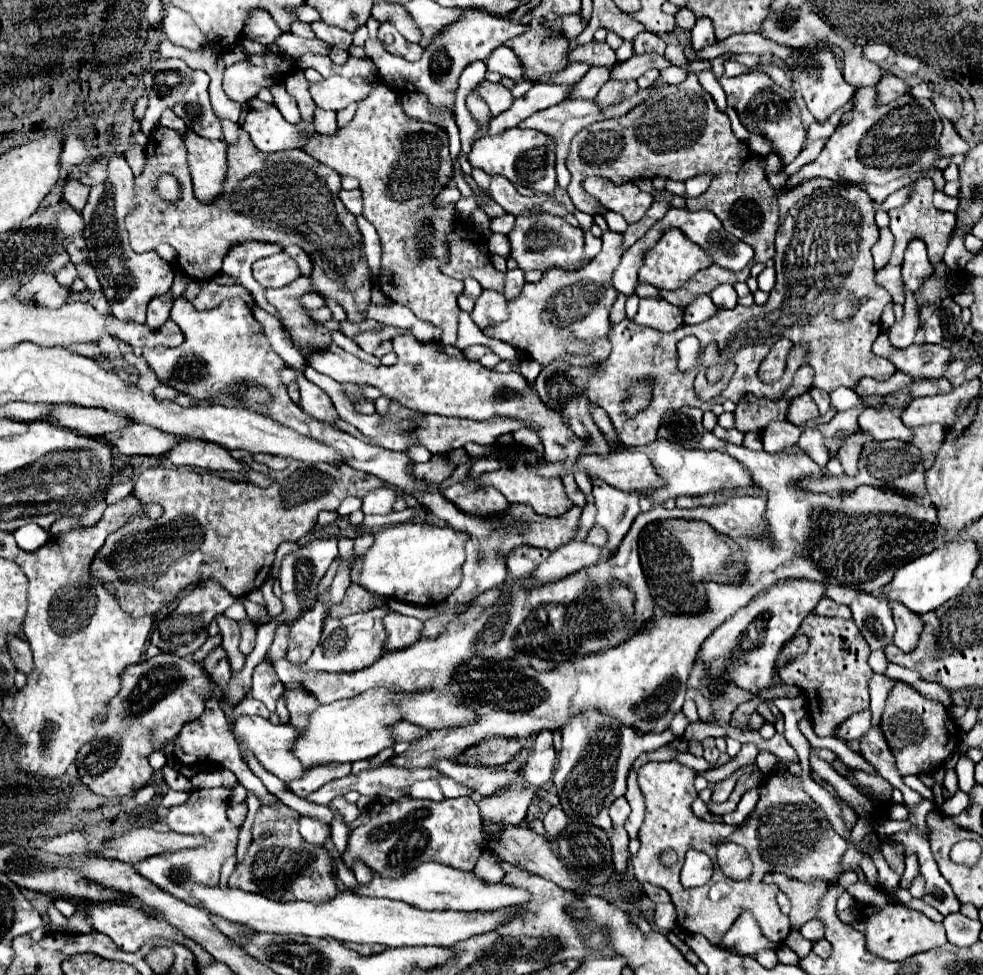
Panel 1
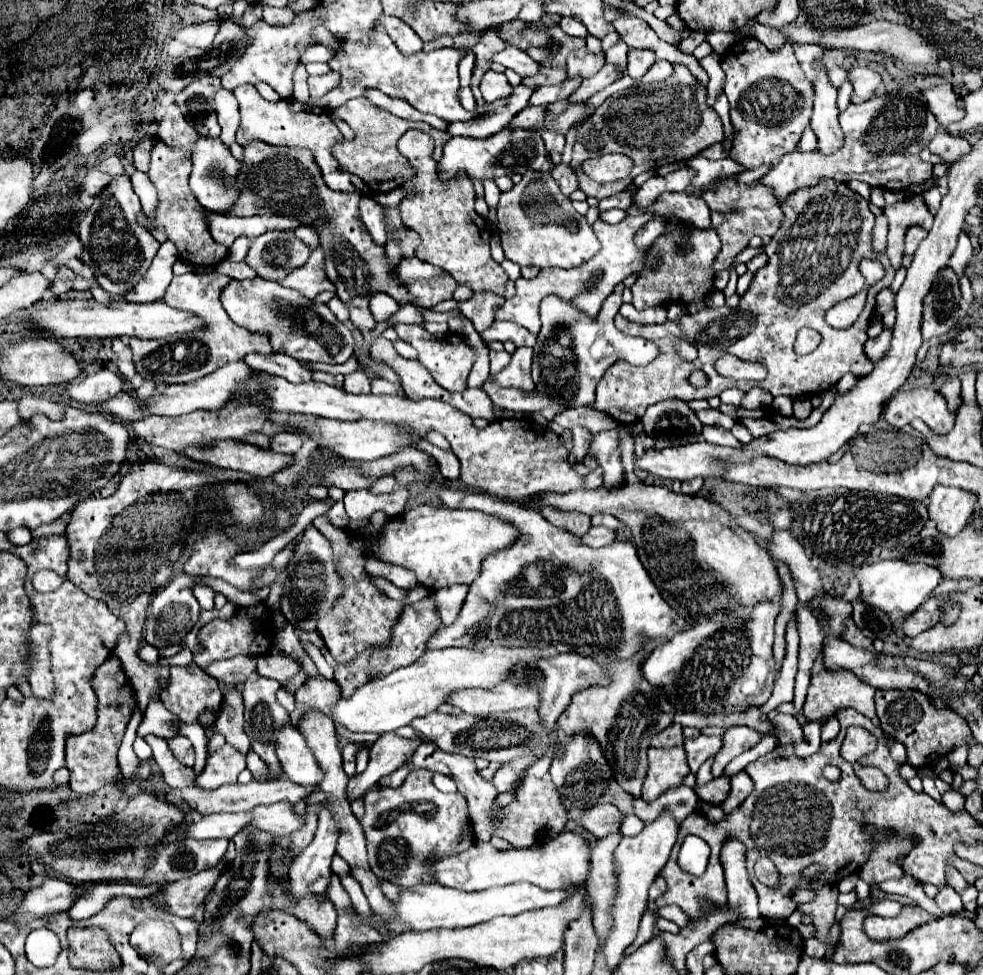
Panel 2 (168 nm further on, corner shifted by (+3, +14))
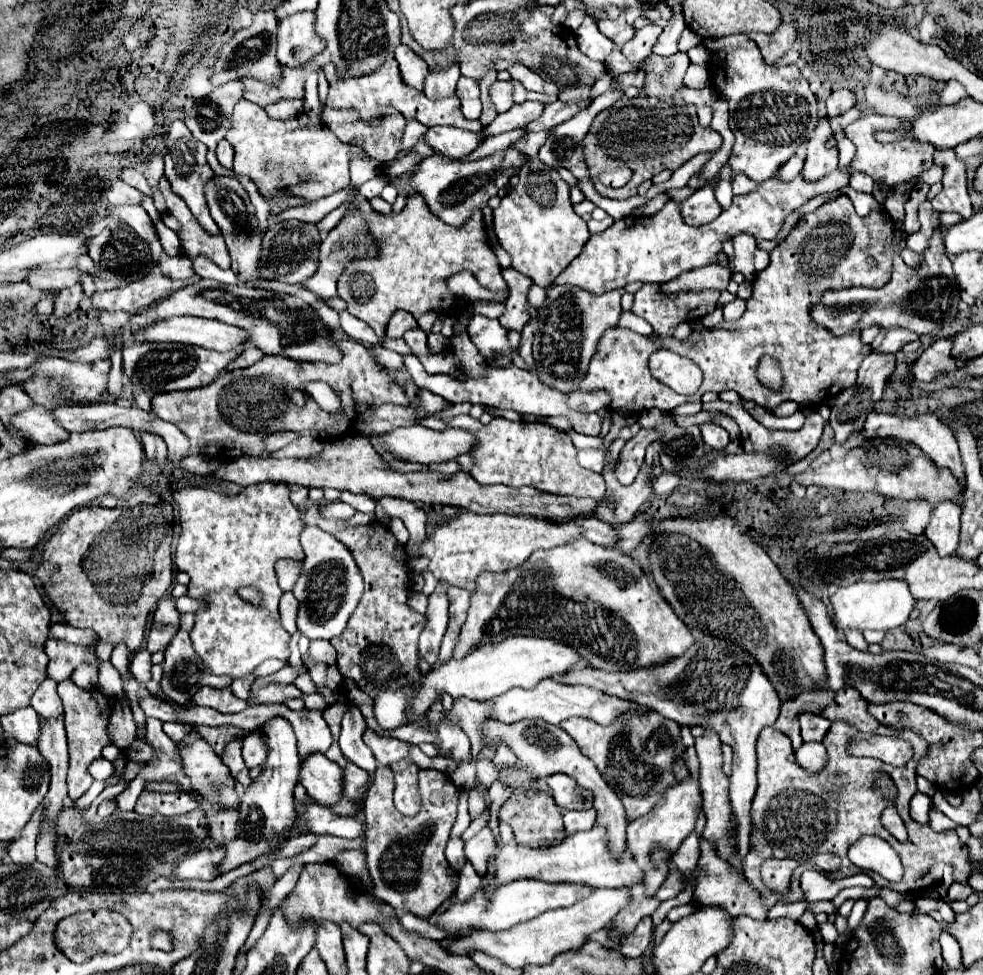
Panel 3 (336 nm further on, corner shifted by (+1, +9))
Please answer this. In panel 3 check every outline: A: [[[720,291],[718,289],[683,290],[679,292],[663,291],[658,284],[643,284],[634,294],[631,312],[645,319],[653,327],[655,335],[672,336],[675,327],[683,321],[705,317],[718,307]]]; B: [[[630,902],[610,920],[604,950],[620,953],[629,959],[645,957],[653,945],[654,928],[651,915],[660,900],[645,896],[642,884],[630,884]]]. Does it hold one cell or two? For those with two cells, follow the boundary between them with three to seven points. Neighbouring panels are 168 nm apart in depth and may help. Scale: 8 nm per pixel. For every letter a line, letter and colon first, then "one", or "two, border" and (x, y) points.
A: one
B: two, border (650, 916), (643, 917), (622, 939), (618, 946), (619, 952)

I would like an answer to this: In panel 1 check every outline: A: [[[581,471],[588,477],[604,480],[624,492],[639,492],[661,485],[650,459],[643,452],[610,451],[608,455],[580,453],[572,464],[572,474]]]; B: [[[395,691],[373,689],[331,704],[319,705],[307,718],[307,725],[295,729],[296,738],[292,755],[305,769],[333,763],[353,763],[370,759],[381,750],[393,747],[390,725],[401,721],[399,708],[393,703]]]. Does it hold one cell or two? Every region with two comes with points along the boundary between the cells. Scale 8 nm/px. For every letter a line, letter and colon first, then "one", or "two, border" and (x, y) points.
A: one
B: one

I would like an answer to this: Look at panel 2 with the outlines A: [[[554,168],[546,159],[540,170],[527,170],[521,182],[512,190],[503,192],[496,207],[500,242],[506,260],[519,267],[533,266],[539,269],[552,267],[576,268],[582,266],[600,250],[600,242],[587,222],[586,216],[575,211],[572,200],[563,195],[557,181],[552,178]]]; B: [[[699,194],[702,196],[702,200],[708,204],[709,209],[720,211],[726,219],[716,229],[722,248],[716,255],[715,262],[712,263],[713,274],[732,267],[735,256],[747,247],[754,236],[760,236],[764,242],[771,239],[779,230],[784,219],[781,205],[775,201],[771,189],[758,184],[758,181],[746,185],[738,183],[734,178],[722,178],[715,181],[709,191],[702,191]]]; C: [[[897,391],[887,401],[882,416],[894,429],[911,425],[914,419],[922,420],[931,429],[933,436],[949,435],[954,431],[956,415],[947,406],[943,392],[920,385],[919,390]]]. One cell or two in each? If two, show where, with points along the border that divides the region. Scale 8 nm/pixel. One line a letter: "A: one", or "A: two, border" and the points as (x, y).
A: one
B: one
C: one

